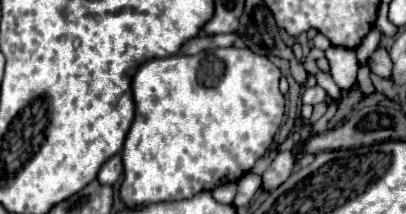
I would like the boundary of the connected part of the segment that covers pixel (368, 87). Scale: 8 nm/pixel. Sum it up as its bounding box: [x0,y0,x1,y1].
[358,64,374,94]

